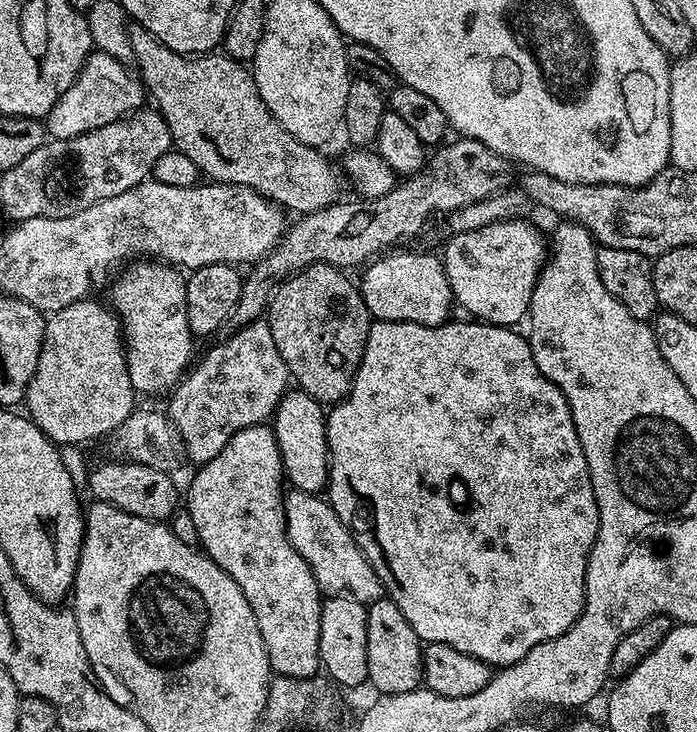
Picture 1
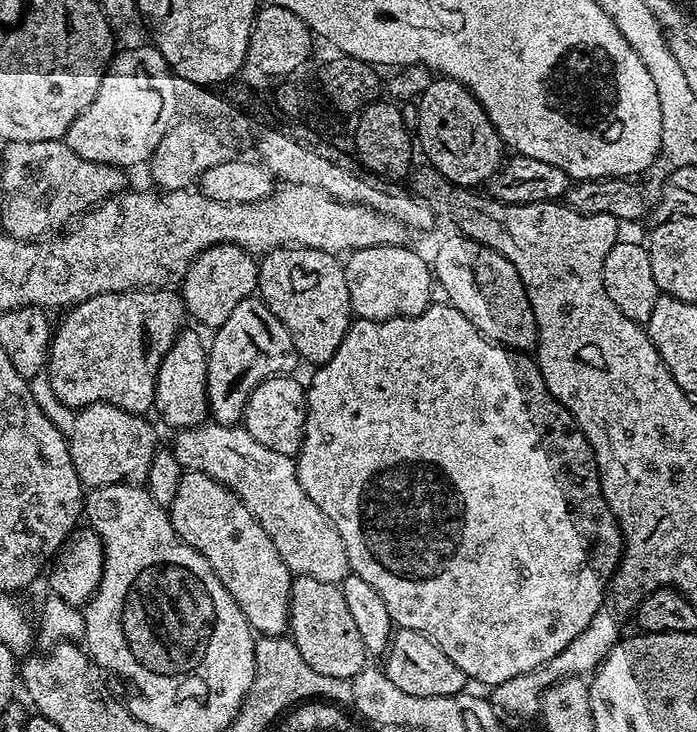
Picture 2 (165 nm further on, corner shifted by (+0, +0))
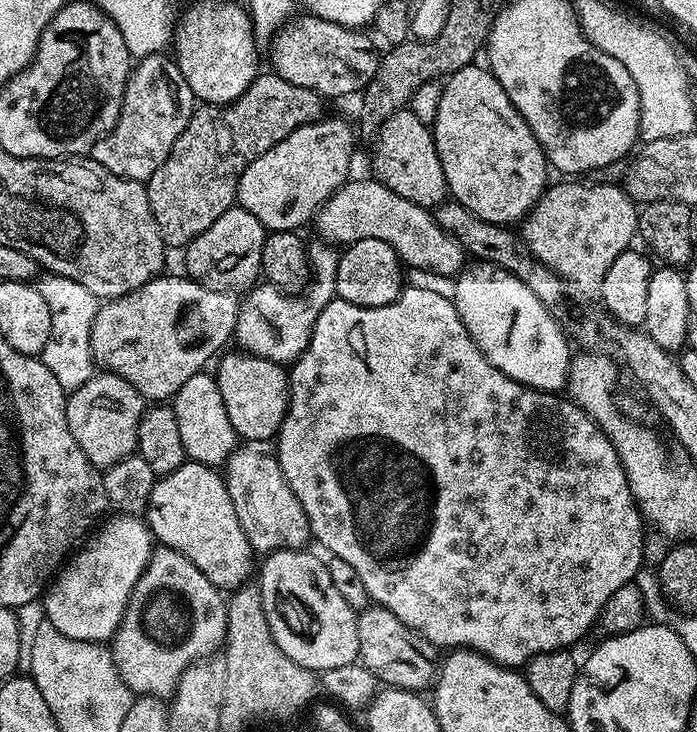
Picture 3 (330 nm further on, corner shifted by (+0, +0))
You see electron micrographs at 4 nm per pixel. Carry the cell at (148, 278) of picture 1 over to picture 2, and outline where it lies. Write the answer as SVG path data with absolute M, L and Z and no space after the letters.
M181 331L168 353L158 366L158 378L154 390L155 411L172 427L172 430L192 428L195 424L205 423L209 415L208 395L206 394L206 370L208 353L205 341L200 341L196 332Z

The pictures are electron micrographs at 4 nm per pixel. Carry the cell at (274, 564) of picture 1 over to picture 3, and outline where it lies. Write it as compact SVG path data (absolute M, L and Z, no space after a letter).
M185 462L178 470L159 477L148 499L146 523L163 547L174 549L198 566L214 587L235 590L249 583L248 575L254 572L254 549L242 530L242 522L238 522L238 514L234 514L234 502L217 469Z

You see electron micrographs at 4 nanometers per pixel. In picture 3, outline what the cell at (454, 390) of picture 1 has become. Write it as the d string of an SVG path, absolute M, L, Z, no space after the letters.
M408 286L394 302L377 308L354 306L339 298L331 300L322 310L322 314L318 314L318 322L314 322L312 337L306 350L295 364L291 365L288 372L288 412L284 416L279 432L274 437L275 444L276 461L280 463L280 469L290 490L294 490L298 502L302 504L302 510L306 512L314 540L317 540L328 551L328 554L342 558L342 562L350 562L350 566L354 566L358 578L362 578L371 599L378 602L379 607L390 610L390 614L402 618L402 622L406 622L415 632L422 634L422 638L426 638L440 650L470 648L474 652L481 652L484 656L489 656L492 661L501 664L504 668L520 670L527 665L532 657L538 654L571 649L573 647L571 644L578 643L591 630L592 623L595 625L601 619L605 601L622 586L633 583L645 563L643 560L646 521L640 514L640 508L636 504L635 498L632 497L632 491L626 482L626 470L622 470L622 462L618 458L610 438L606 438L606 434L599 426L577 404L572 403L571 399L551 392L535 392L533 388L527 388L525 384L514 382L509 376L502 374L502 370L490 366L490 362L482 354L482 350L478 350L478 346L470 338L455 303L451 299L434 294L433 291Z

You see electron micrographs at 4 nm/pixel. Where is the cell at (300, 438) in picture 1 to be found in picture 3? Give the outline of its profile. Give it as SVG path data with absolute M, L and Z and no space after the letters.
M243 350L235 351L225 351L214 369L218 390L222 390L226 414L230 414L230 426L234 426L241 441L271 441L279 432L288 412L288 372L283 364L275 364Z

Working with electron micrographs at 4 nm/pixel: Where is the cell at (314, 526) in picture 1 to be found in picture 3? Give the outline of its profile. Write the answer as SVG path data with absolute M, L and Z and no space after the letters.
M237 447L223 469L224 485L228 487L228 493L234 502L234 514L238 514L238 522L242 522L242 530L257 553L276 552L279 548L304 548L312 536L306 512L302 510L302 504L298 502L294 490L290 490L275 455L271 451L259 452L256 448L259 447Z

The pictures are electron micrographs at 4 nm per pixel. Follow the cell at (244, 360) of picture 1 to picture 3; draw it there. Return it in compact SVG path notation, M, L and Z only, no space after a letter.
M319 238L313 240L313 244L307 245L311 276L303 292L284 292L275 284L260 282L247 289L246 295L240 300L234 340L240 343L237 345L243 351L275 364L291 366L306 350L314 322L318 322L318 314L322 314L331 300L337 299L336 279L340 261L337 245Z

